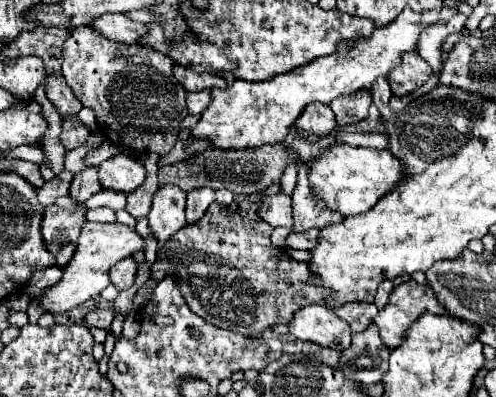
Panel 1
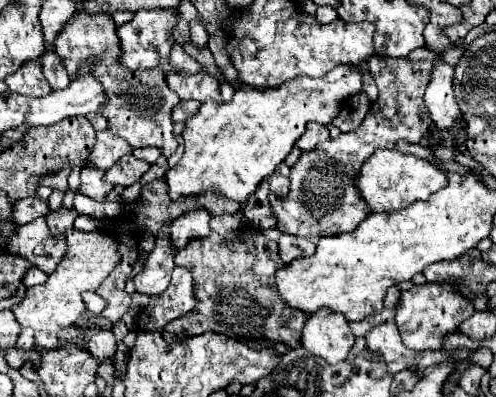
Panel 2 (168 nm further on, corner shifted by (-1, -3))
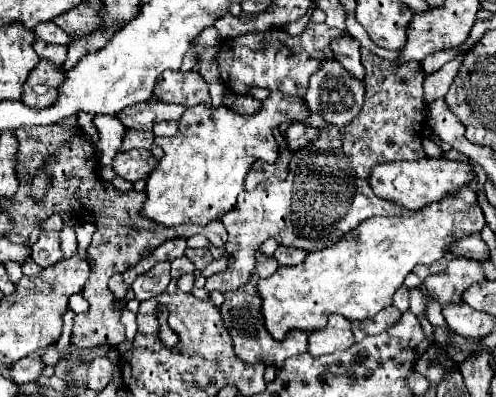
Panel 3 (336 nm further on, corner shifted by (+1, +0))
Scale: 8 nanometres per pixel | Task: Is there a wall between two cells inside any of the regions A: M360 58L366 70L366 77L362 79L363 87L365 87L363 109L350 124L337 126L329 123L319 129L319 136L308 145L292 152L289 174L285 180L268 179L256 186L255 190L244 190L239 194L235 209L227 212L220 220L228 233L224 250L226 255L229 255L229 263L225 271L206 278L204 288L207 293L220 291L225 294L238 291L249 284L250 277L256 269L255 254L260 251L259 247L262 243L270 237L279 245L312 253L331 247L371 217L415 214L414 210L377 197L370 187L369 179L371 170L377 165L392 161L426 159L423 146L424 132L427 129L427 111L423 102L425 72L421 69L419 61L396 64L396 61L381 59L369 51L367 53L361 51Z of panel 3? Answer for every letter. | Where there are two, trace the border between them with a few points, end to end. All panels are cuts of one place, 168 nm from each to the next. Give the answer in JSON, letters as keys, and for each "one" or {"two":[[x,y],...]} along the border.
{"A":"one"}

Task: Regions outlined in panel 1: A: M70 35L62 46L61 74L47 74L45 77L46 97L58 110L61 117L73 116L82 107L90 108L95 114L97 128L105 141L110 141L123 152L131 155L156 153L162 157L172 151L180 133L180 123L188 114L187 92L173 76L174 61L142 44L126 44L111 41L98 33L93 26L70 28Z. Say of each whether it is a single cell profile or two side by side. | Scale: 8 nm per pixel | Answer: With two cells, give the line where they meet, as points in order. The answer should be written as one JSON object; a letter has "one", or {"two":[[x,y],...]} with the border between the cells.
{"A":{"two":[[60,75],[67,82],[67,85],[82,106]]}}

